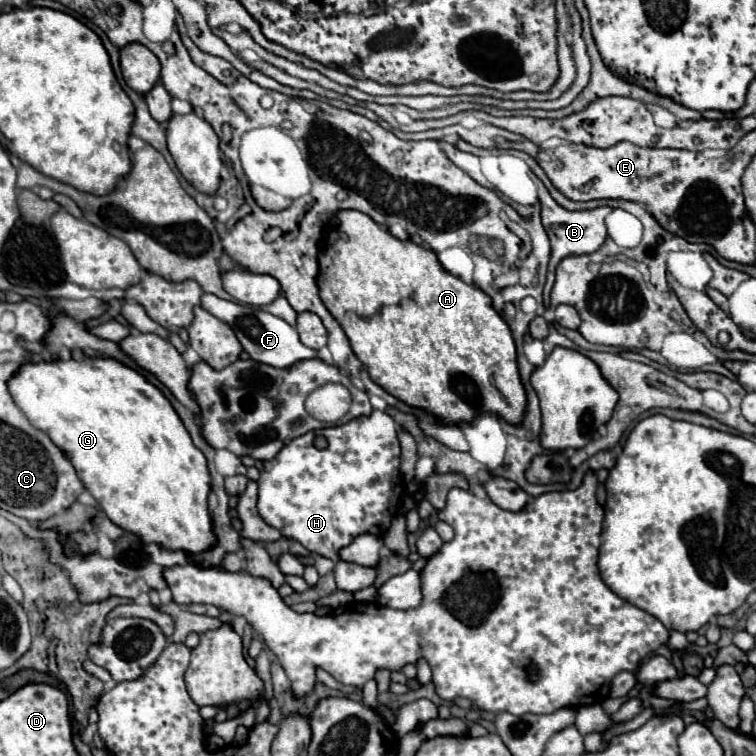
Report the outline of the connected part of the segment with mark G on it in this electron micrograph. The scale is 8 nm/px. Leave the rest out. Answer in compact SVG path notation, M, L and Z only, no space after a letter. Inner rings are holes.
M83 355L81 361L77 359L53 359L53 361L27 361L23 363L17 371L15 377L11 377L11 381L7 381L9 393L13 397L13 401L17 403L17 407L27 415L27 419L31 421L31 425L35 425L37 429L41 429L43 433L47 433L51 437L51 441L63 449L69 457L69 461L73 463L79 479L83 481L83 487L97 499L101 511L121 529L131 531L135 535L139 535L145 543L157 543L169 551L181 549L187 553L201 553L205 549L209 549L211 545L215 545L215 535L213 535L213 525L211 525L211 515L207 509L207 495L211 491L211 479L209 479L209 471L207 471L207 461L205 455L193 445L187 429L183 427L183 421L179 419L177 411L173 409L171 401L161 393L161 389L157 389L153 383L149 383L139 371L129 369L127 365L123 365L121 361L109 359L109 357L89 357Z

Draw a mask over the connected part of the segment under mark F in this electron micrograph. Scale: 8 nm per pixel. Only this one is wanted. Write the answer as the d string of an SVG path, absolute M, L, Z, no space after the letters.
M203 293L201 307L207 309L209 313L213 313L215 317L219 317L221 321L225 321L235 331L239 343L249 353L249 357L259 361L259 363L265 363L265 365L271 365L271 367L277 367L277 369L287 369L295 361L317 357L317 353L311 347L301 343L299 333L295 331L295 327L291 327L289 323L285 323L283 319L279 319L279 317L267 313L267 311L261 311L261 309L251 311L251 307L247 307L247 305L215 297L213 293Z

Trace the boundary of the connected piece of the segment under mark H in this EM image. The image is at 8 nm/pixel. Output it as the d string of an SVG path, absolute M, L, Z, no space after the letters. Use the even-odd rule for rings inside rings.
M373 411L369 417L357 417L357 419L351 419L349 423L345 425L339 425L339 427L329 427L329 429L319 429L319 431L309 431L297 439L293 439L291 443L287 443L271 461L265 461L263 465L263 471L261 471L261 477L259 477L259 503L257 503L257 509L259 509L259 515L275 529L281 531L283 537L289 537L289 539L295 539L299 541L303 547L307 547L309 551L313 553L319 553L331 561L337 561L339 559L339 549L347 547L357 535L361 533L371 533L371 535L383 535L387 531L387 527L391 525L391 519L397 511L397 505L399 501L403 499L405 495L405 481L403 477L399 477L399 439L397 439L397 425L395 421L385 413L385 411ZM315 439L321 439L323 445L317 449L315 447Z

